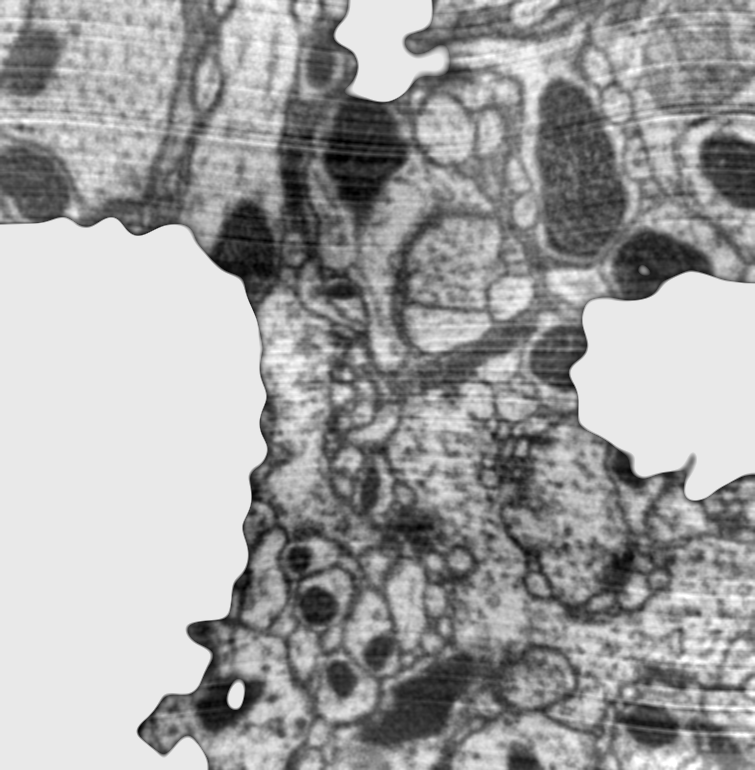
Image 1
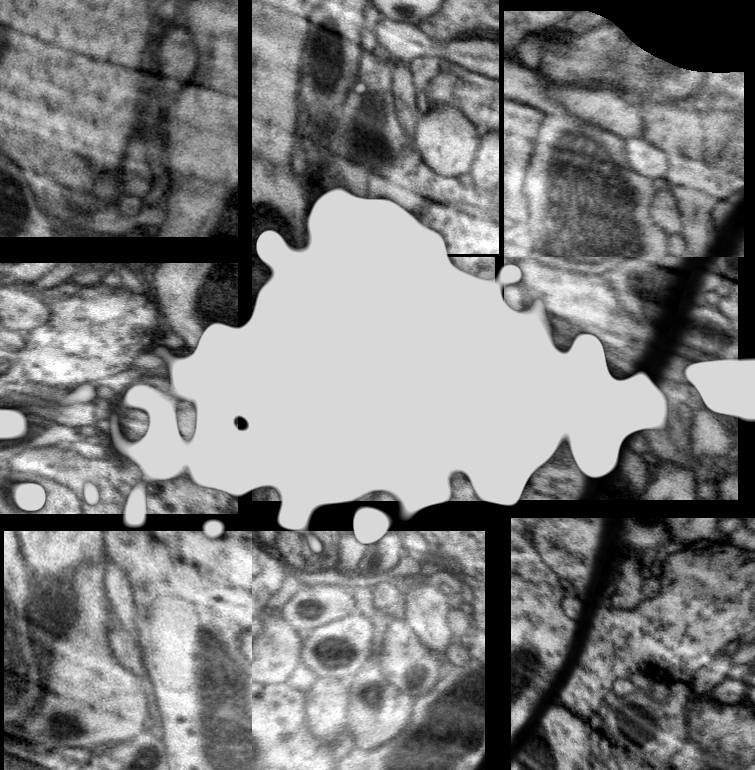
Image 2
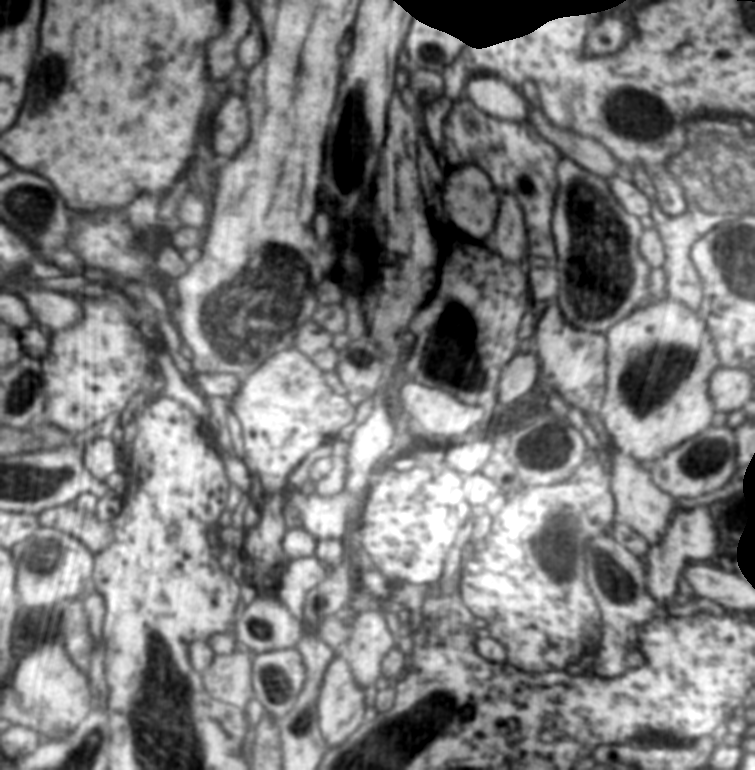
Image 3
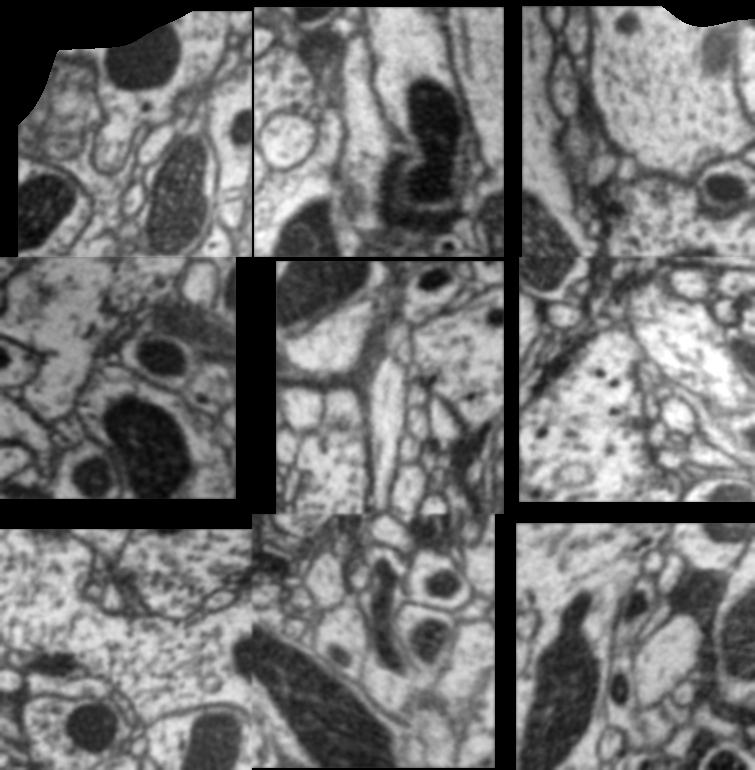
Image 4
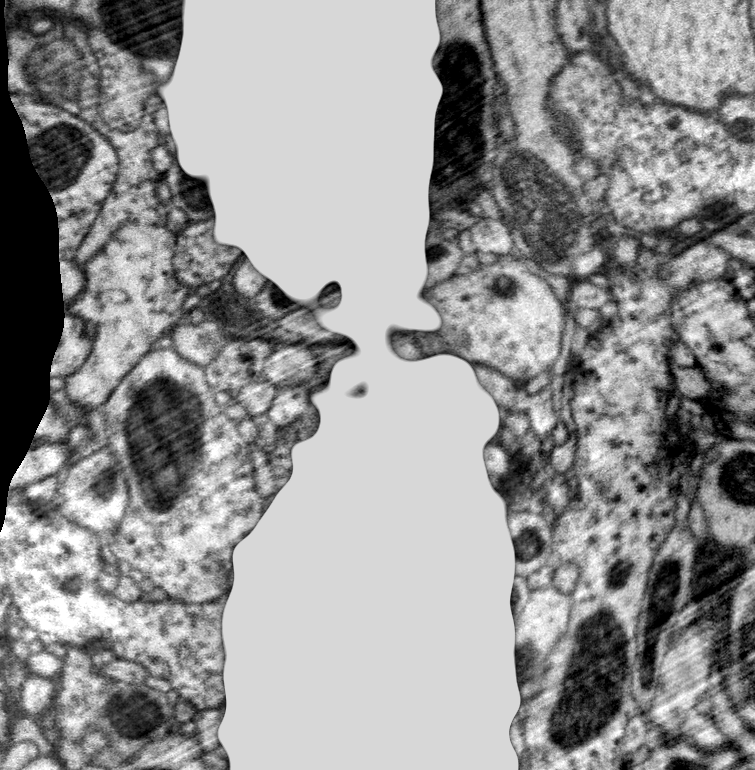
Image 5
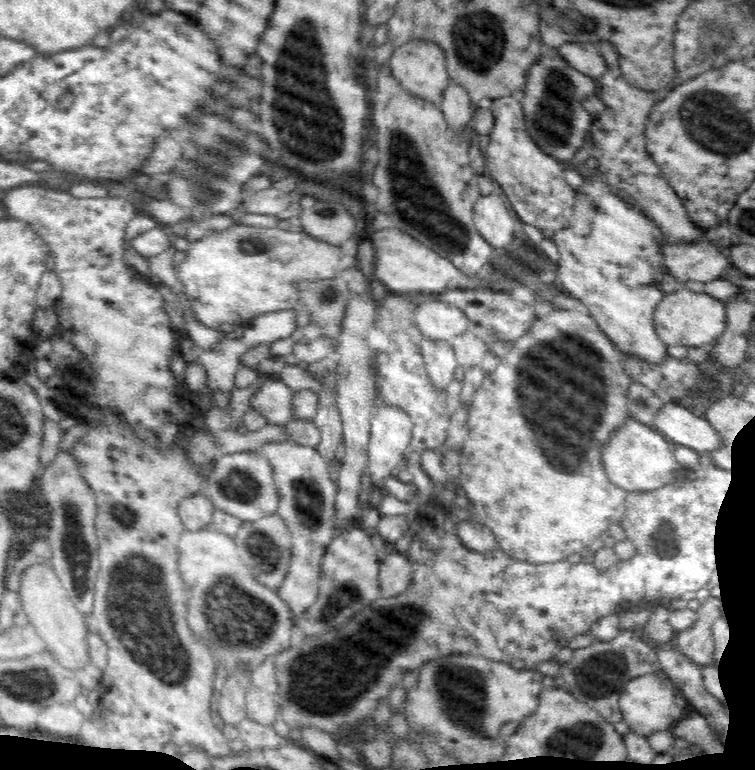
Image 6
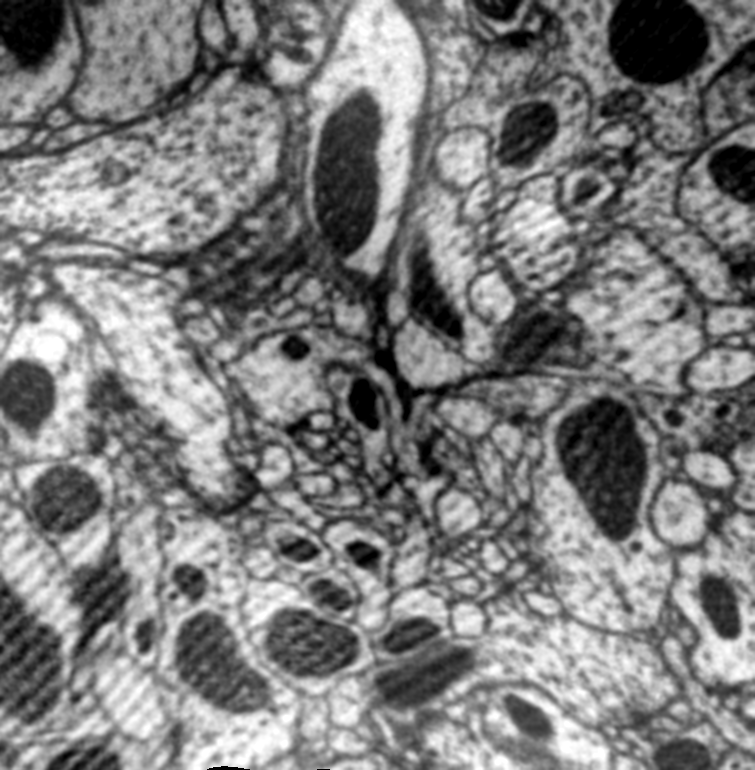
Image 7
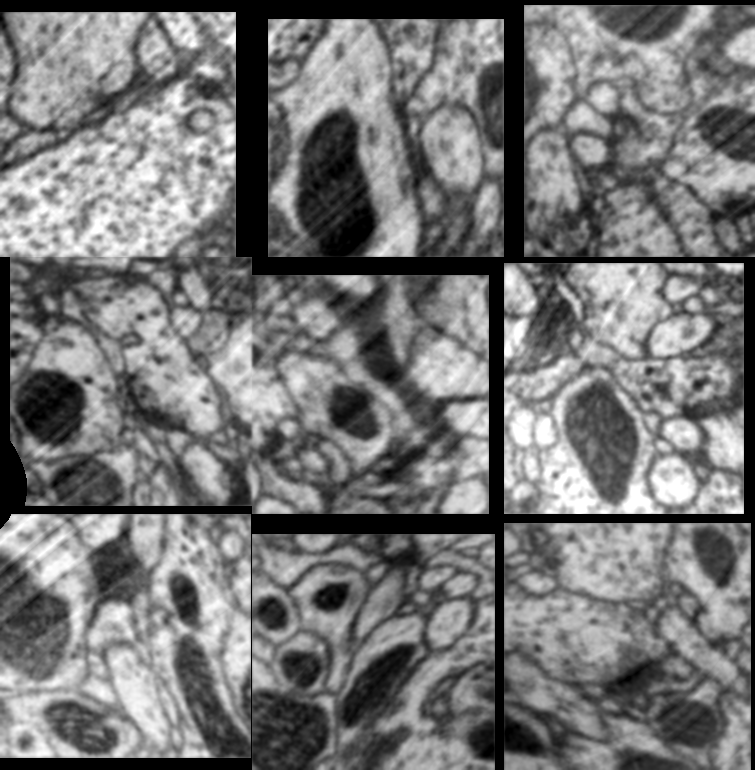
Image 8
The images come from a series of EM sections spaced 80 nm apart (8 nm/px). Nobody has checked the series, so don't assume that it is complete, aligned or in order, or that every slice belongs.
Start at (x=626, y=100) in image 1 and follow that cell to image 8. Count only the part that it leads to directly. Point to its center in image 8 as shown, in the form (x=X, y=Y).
(x=605, y=98)

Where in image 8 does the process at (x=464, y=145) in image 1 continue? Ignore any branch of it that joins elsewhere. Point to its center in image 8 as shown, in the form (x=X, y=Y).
(x=452, y=142)

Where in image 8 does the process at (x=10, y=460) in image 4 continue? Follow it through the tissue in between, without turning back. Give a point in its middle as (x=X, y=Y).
(x=685, y=434)

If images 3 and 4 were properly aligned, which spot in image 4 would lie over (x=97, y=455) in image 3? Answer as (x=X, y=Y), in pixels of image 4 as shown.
(x=687, y=409)

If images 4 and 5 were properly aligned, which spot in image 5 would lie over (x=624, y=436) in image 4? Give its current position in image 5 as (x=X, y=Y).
(x=652, y=406)

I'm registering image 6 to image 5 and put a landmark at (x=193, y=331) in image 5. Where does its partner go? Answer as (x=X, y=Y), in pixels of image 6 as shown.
(x=544, y=286)

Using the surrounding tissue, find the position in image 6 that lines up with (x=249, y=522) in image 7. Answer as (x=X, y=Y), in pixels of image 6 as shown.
(x=191, y=456)

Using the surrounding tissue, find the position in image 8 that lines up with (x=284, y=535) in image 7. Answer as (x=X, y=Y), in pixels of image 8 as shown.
(x=256, y=589)

